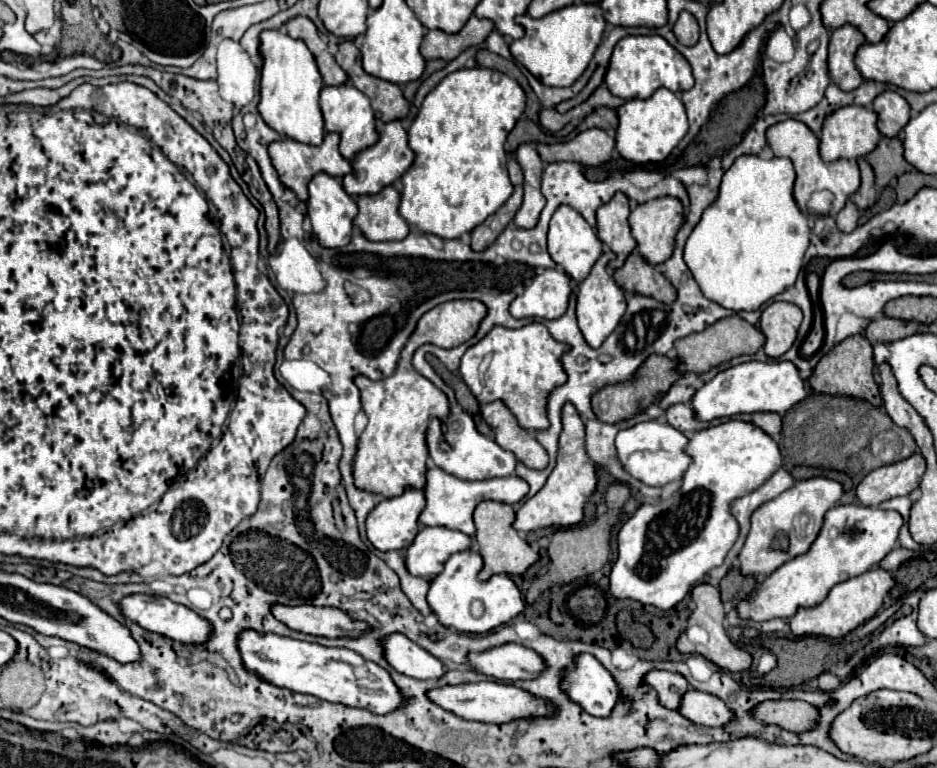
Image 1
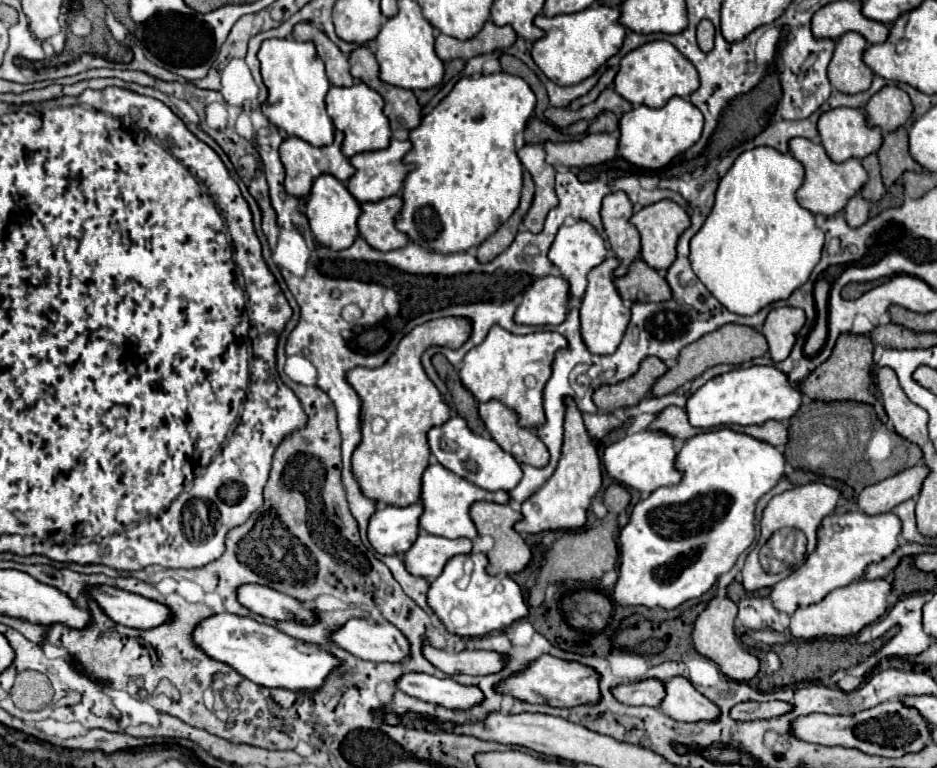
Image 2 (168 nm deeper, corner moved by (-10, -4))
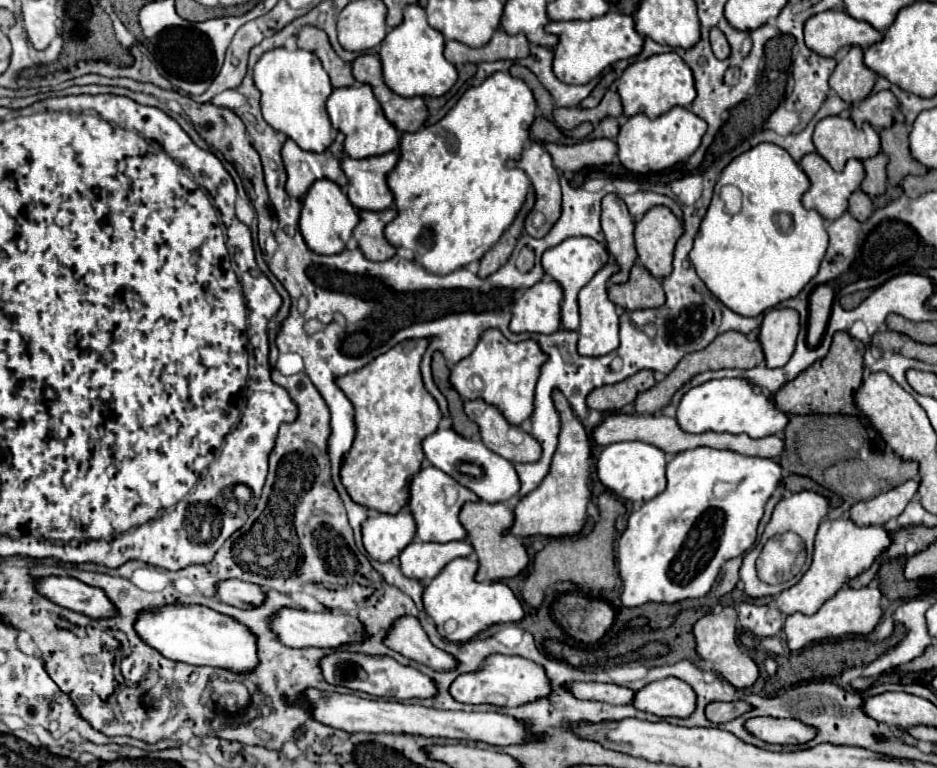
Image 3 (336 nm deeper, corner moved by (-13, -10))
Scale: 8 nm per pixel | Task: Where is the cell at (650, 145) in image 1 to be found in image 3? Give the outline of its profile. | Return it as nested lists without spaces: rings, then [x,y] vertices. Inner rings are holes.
[[[675,106],[663,116],[649,120],[645,114],[635,114],[627,118],[627,122],[621,126],[619,136],[617,136],[617,146],[619,146],[619,160],[621,164],[637,174],[647,174],[647,172],[659,172],[665,170],[677,162],[687,160],[701,144],[701,138],[707,130],[707,124],[693,114],[687,108]]]

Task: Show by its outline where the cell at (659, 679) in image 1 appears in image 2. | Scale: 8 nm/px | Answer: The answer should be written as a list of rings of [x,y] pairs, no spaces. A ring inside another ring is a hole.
[[[640,680],[612,688],[612,696],[628,706],[660,706],[664,698],[664,684],[660,680]]]

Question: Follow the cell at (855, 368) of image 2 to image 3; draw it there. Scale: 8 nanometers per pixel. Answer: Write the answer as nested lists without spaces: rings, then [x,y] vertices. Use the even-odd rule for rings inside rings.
[[[837,332],[833,336],[831,350],[823,362],[815,362],[809,370],[799,374],[795,380],[787,382],[783,390],[775,394],[775,404],[785,414],[807,414],[807,412],[825,412],[825,414],[853,414],[859,416],[855,404],[855,392],[863,384],[863,354],[865,344],[851,338],[847,332]]]

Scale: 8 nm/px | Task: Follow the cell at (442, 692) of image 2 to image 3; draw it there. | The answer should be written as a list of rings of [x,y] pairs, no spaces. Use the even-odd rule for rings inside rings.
[[[337,650],[337,652],[333,652],[321,660],[321,668],[323,668],[323,676],[329,684],[345,686],[351,690],[361,690],[361,692],[381,696],[381,698],[409,700],[409,698],[433,698],[439,694],[433,678],[421,674],[419,670],[415,670],[411,666],[403,666],[403,664],[395,662],[393,658],[363,656],[363,654]]]

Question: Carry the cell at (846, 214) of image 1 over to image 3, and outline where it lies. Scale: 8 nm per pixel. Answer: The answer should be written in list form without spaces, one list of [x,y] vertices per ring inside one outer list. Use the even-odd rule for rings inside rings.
[[[857,190],[855,194],[851,194],[851,198],[849,198],[849,214],[851,214],[855,220],[865,222],[865,220],[873,214],[871,198],[867,198],[867,194],[863,194],[861,190]]]

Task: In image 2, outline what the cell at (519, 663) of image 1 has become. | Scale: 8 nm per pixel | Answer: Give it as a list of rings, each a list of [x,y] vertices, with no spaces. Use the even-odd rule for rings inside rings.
[[[426,640],[422,644],[422,656],[440,668],[444,674],[494,674],[504,666],[504,656],[496,652],[484,650],[462,650],[462,652],[446,652],[430,646]]]

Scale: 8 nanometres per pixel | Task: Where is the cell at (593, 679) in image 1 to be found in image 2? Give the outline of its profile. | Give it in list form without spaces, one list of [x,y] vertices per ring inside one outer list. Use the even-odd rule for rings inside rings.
[[[540,656],[528,666],[506,680],[498,682],[494,686],[496,692],[508,694],[516,700],[524,700],[530,704],[548,704],[548,706],[558,706],[558,708],[570,708],[570,706],[580,706],[580,704],[592,704],[600,700],[600,690],[598,690],[598,674],[578,662],[566,662],[554,656]]]

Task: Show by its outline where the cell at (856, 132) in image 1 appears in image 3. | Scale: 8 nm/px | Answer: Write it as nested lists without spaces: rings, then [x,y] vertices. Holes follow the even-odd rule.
[[[827,116],[817,122],[813,144],[833,170],[843,170],[849,158],[867,160],[881,152],[879,132],[871,124],[857,128],[851,118]]]

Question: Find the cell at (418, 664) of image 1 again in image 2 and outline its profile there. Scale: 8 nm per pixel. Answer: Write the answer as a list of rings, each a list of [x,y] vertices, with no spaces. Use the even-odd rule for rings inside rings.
[[[350,618],[330,632],[330,640],[350,654],[374,662],[398,662],[410,654],[408,640],[390,622],[378,624],[366,618]]]

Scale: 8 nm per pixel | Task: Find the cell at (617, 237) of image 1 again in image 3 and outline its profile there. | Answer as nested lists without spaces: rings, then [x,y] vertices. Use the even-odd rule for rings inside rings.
[[[607,194],[601,202],[601,226],[607,240],[609,254],[617,260],[619,272],[611,276],[615,284],[627,280],[631,266],[637,260],[637,250],[633,242],[633,218],[625,206],[625,202],[617,194]]]

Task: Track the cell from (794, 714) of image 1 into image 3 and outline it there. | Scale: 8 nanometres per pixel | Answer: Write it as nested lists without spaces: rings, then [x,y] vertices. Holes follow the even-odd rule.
[[[737,700],[737,702],[711,702],[705,708],[705,714],[707,714],[707,720],[711,720],[713,724],[725,724],[725,722],[735,720],[737,716],[749,712],[749,710],[753,710],[753,706],[743,702],[743,700]]]

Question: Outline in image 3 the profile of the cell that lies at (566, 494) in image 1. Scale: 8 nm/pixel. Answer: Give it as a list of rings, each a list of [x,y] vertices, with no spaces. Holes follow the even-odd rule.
[[[553,398],[553,402],[561,416],[559,446],[545,480],[515,506],[513,536],[573,536],[581,532],[587,518],[587,504],[591,500],[591,440],[569,402],[565,398]]]

